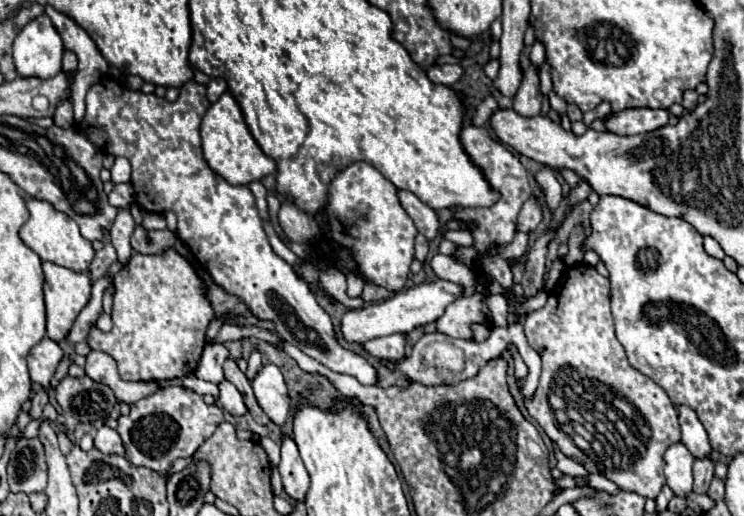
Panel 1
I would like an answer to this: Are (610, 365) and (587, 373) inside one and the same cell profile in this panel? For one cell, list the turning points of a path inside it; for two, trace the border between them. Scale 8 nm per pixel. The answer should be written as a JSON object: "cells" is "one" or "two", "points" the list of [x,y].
{"cells":"one","points":[[598,368]]}

